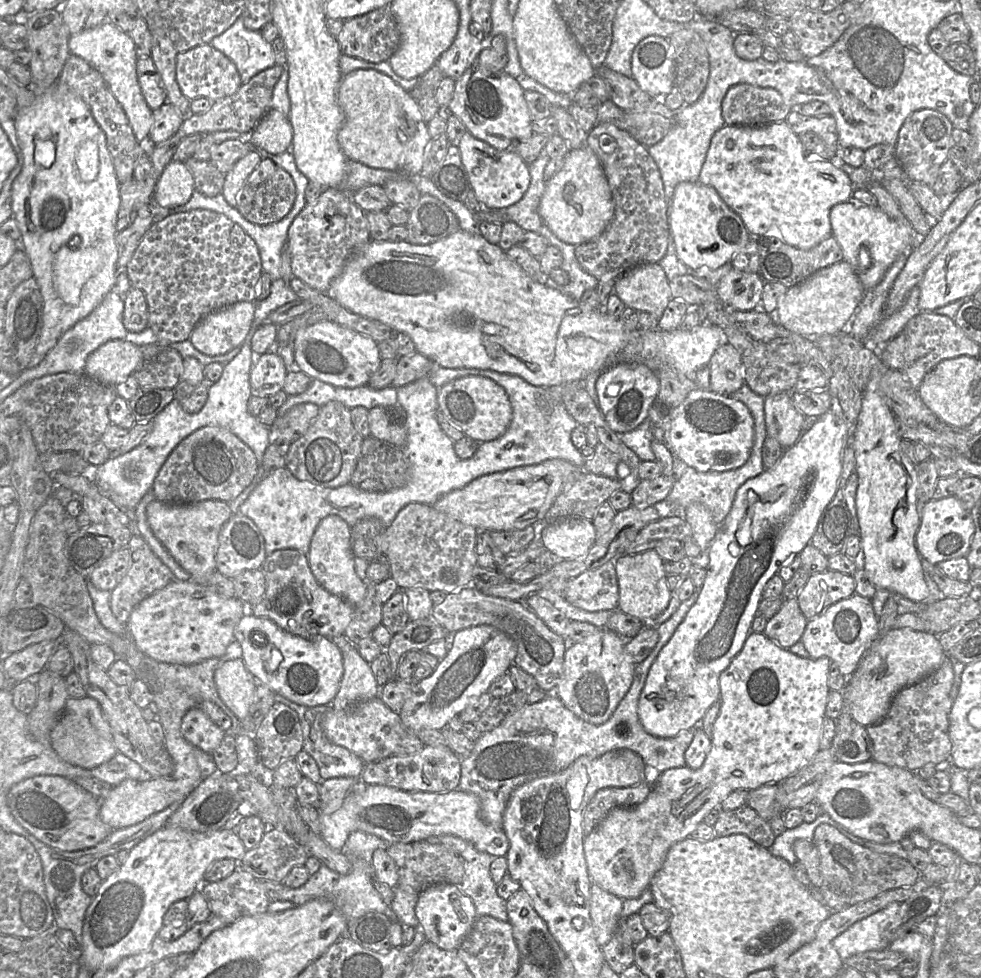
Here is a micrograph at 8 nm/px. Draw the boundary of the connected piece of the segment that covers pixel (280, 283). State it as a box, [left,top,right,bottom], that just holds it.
[244,279,299,343]

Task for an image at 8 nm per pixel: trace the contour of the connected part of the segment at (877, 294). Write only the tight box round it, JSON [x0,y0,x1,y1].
[846,252,920,350]

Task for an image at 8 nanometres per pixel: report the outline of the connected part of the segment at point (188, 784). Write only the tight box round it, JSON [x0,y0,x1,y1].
[99,778,199,830]

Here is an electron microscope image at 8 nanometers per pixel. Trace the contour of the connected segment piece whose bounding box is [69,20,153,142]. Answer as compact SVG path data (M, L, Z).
M107 20L98 27L83 29L79 33L71 35L69 51L72 55L86 60L101 73L127 115L136 139L139 142L149 140L149 132L153 124L153 111L149 108L142 95L136 70L138 57L130 35Z

